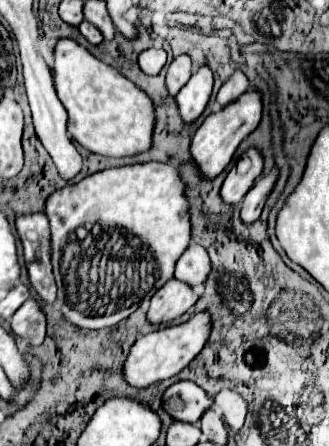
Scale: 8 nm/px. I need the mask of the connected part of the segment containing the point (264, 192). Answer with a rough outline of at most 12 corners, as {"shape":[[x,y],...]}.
{"shape":[[277,171],[261,177],[243,197],[241,223],[259,219]]}

